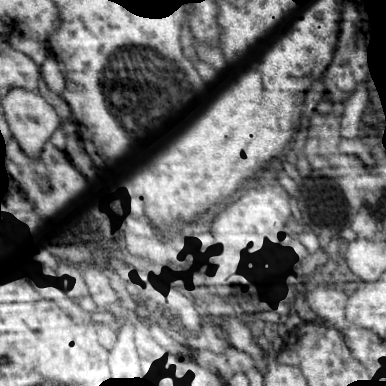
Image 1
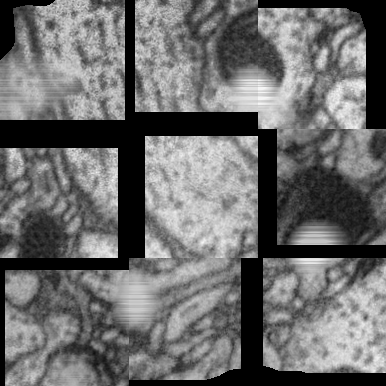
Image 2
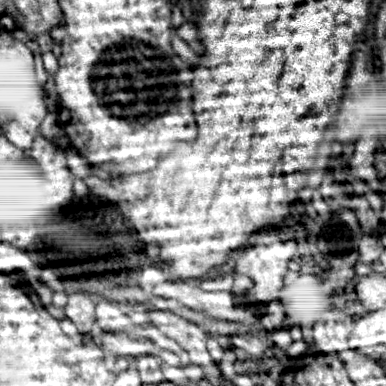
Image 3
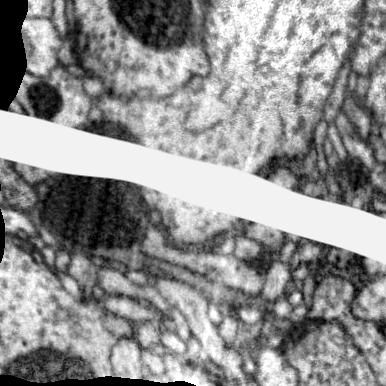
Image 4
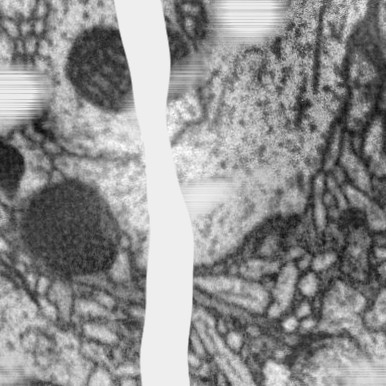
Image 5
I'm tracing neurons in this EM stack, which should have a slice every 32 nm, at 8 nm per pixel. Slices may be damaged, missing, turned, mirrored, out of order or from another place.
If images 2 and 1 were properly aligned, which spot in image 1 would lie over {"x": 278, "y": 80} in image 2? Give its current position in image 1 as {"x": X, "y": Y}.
{"x": 105, "y": 102}

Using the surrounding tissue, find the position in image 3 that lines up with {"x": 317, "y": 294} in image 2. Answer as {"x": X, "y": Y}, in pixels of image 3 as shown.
{"x": 77, "y": 321}

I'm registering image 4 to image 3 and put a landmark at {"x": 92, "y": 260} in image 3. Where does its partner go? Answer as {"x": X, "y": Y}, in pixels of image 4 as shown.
{"x": 95, "y": 223}

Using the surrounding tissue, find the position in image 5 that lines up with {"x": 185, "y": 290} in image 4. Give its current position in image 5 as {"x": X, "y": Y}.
{"x": 197, "y": 309}

